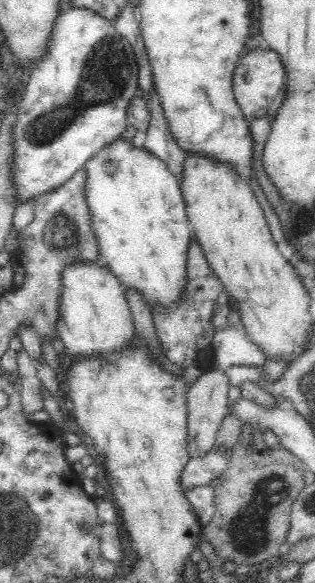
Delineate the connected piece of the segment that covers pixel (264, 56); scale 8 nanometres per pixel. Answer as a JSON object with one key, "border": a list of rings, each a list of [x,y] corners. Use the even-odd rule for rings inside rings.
{"border":[[[255,48],[243,55],[236,64],[233,77],[233,94],[242,114],[250,119],[263,117],[270,103],[284,85],[284,66],[280,56],[269,49]]]}

